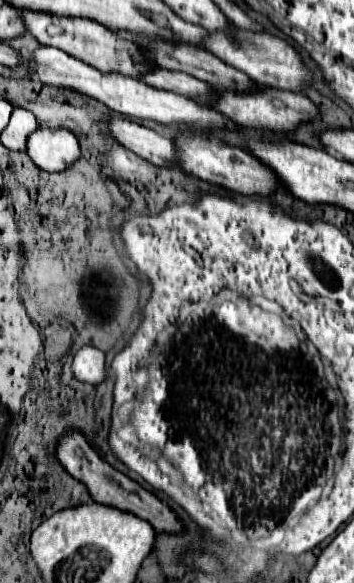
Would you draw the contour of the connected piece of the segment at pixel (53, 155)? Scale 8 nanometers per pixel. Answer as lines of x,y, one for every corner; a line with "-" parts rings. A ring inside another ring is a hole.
37,126
27,138
29,158
47,172
67,170
79,156
79,142
67,128

